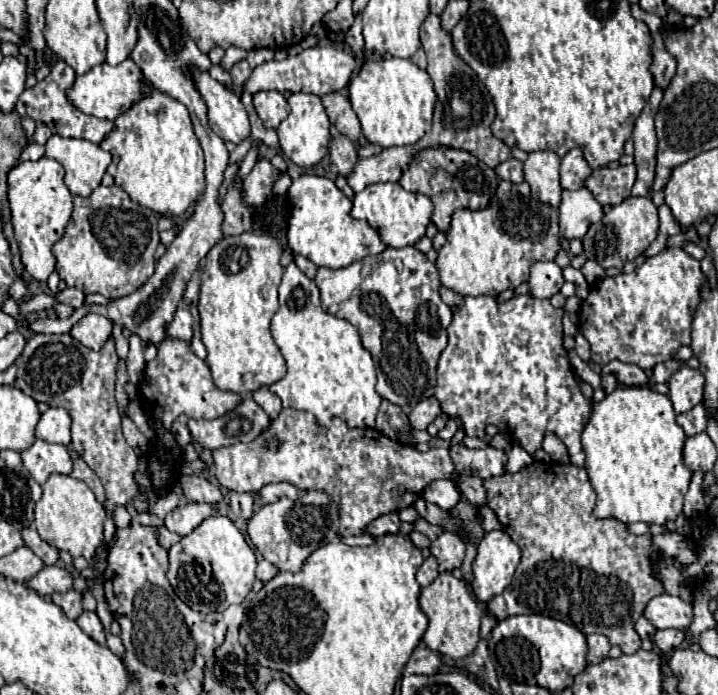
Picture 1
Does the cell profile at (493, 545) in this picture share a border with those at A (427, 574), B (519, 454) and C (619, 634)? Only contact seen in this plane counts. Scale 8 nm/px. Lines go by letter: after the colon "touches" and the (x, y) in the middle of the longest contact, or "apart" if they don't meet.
A: apart
B: apart
C: touches (515, 568)

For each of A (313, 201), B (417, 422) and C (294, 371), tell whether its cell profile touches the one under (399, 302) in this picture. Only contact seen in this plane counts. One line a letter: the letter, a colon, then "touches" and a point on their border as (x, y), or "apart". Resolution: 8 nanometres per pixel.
A: touches (354, 261)
B: touches (421, 400)
C: touches (357, 331)

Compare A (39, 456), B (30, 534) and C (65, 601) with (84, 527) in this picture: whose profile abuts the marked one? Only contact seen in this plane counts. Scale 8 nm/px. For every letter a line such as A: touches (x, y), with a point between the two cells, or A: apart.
A: touches (54, 473)
B: touches (43, 538)
C: apart

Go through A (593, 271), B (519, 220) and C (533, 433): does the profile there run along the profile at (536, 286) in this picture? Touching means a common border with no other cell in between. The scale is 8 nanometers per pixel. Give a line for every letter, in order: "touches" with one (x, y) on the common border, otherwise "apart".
A: apart
B: touches (533, 264)
C: touches (538, 297)

